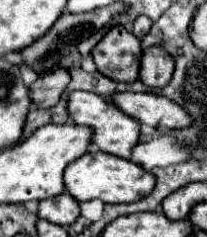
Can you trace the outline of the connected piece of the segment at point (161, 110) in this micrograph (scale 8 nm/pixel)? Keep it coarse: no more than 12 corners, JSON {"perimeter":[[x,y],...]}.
{"perimeter":[[113,93],[121,111],[151,127],[181,129],[189,113],[153,93]]}

